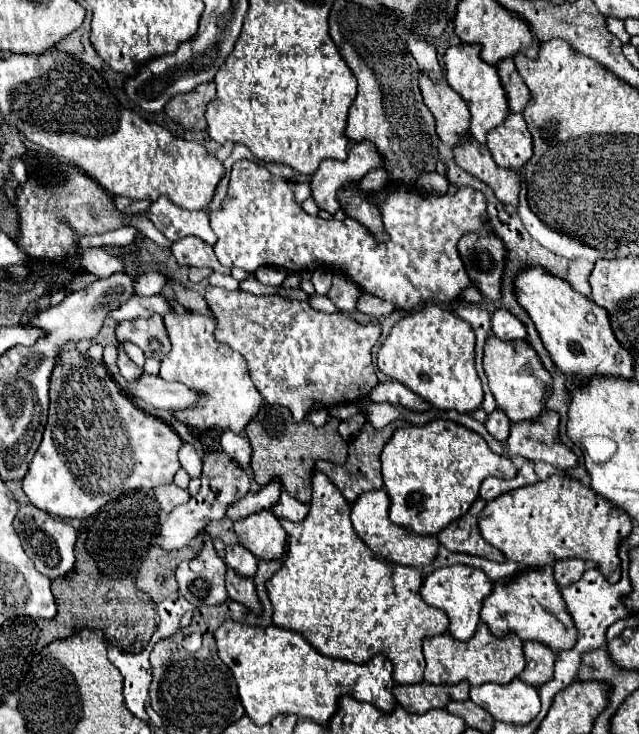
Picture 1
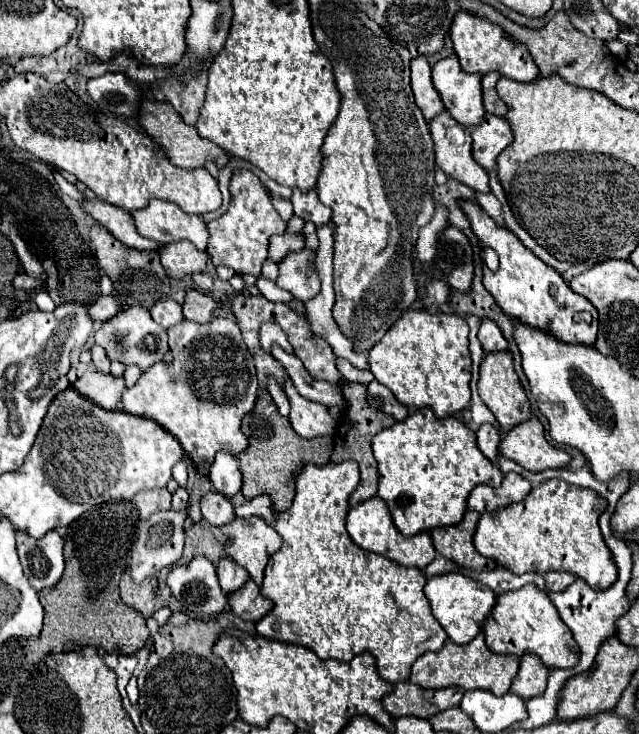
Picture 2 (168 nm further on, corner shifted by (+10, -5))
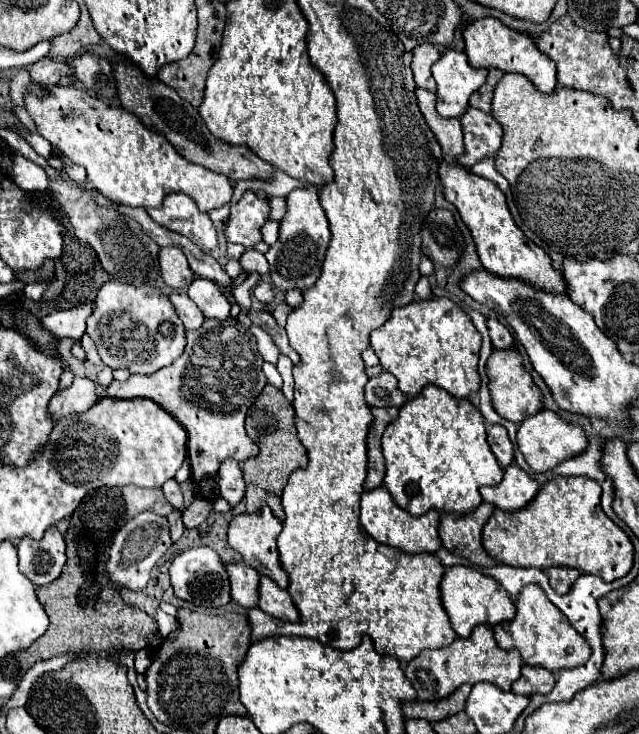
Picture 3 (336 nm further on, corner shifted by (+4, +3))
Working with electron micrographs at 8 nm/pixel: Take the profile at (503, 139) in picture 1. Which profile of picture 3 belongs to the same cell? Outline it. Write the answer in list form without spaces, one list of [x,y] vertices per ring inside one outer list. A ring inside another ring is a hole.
[[[471,106],[461,116],[461,124],[463,124],[463,132],[465,132],[465,154],[459,156],[455,162],[459,166],[471,170],[471,166],[475,162],[487,158],[489,154],[491,156],[497,154],[497,150],[501,146],[503,128],[491,114],[485,114]]]

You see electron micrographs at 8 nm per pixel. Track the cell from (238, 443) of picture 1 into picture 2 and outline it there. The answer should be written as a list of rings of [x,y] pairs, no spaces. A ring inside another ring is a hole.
[[[219,452],[215,456],[215,462],[211,466],[209,478],[219,494],[225,498],[235,496],[241,490],[241,472],[239,472],[239,462],[229,454],[229,452]]]

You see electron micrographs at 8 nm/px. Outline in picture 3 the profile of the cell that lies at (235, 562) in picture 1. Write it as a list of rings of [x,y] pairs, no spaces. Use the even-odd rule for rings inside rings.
[[[245,562],[227,564],[227,572],[229,572],[229,582],[231,582],[231,598],[243,608],[257,606],[259,572],[255,572]]]

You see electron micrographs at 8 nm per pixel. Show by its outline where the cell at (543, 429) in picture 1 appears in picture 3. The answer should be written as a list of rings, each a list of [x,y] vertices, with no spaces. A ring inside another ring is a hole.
[[[541,410],[535,416],[527,418],[525,422],[519,424],[517,430],[517,446],[521,450],[521,454],[525,456],[527,464],[535,470],[535,472],[547,472],[551,468],[555,468],[559,462],[563,462],[569,456],[577,456],[587,448],[587,438],[583,434],[581,428],[577,426],[569,426],[565,424],[555,412],[551,410]]]

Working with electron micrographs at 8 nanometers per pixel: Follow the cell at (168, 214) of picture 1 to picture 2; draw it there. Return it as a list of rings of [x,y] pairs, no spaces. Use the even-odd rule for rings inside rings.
[[[153,200],[147,208],[133,212],[135,226],[141,236],[171,244],[189,240],[197,250],[205,250],[209,242],[207,224],[197,214],[185,214],[177,204],[165,200]]]

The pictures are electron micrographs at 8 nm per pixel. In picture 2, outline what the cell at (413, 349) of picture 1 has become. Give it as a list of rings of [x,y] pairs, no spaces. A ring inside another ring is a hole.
[[[411,308],[367,352],[369,370],[401,404],[409,408],[431,406],[437,418],[453,416],[467,408],[471,400],[471,354],[467,334],[469,328],[463,316],[431,314],[423,308]]]

